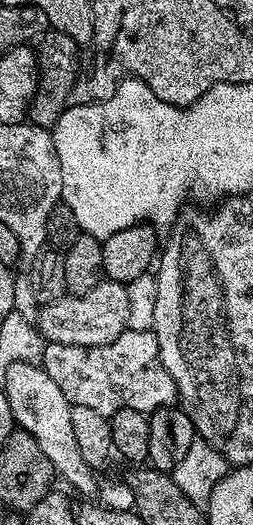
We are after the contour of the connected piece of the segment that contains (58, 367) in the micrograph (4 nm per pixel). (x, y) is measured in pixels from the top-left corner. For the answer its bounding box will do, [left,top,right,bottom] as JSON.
[40,329,178,417]

